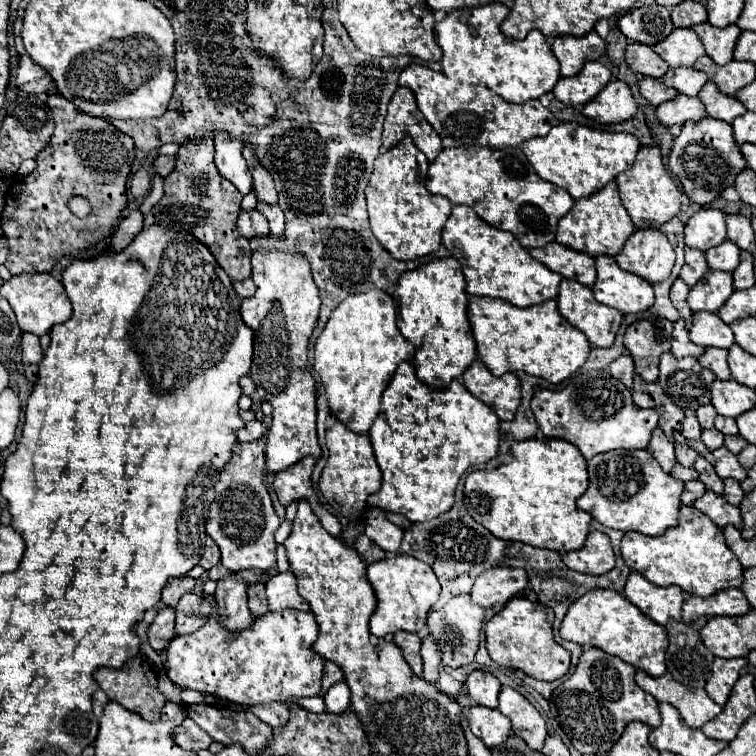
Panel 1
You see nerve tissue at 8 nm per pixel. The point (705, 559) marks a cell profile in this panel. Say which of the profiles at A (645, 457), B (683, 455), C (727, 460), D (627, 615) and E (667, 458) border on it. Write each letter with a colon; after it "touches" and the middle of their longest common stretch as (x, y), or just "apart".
A: touches (660, 533)
B: apart
C: apart
D: apart
E: apart

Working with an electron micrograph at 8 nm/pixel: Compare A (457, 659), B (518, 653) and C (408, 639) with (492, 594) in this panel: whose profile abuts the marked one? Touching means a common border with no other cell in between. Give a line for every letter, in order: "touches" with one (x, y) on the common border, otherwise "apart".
A: touches (475, 603)
B: touches (512, 597)
C: apart

